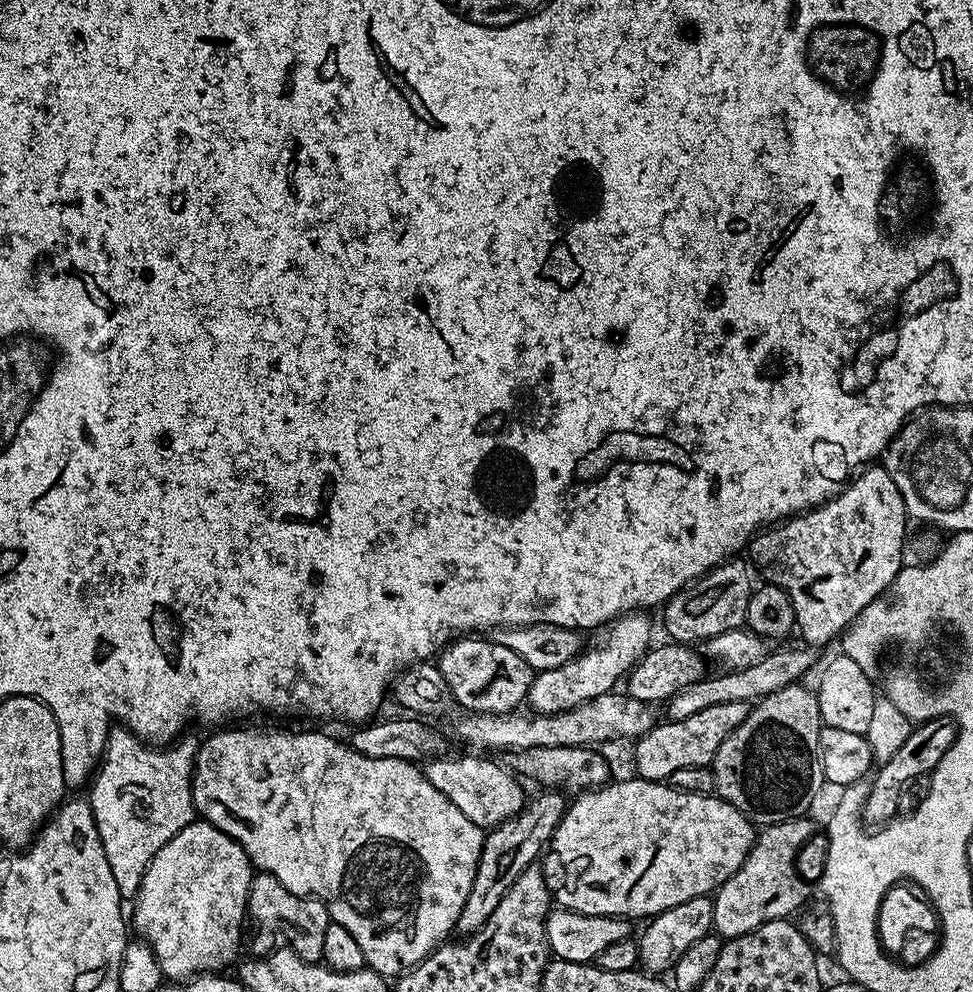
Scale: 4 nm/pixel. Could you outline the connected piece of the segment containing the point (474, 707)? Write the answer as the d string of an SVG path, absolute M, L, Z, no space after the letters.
M457 638L452 641L450 644L445 644L443 648L440 649L438 653L438 667L442 678L446 680L446 686L450 686L450 694L452 695L453 701L457 705L460 704L464 707L463 711L468 714L475 714L481 712L482 714L494 714L495 716L506 716L517 711L516 708L519 704L523 705L528 698L528 691L532 685L532 678L534 675L534 669L532 669L529 664L522 662L522 658L518 658L518 654L514 654L514 650L509 650L507 646L498 646L491 640L491 638Z

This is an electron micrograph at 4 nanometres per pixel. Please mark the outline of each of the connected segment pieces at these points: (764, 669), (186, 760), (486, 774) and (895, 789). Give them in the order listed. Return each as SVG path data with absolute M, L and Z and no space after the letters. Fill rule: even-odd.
M812 646L800 648L780 648L777 652L769 651L761 660L739 670L726 670L722 676L709 675L690 686L678 690L666 702L668 720L691 718L698 710L706 710L710 706L719 706L722 702L759 702L764 697L785 688L790 684L803 681L808 667L816 660L817 649Z
M118 724L109 729L107 746L104 747L101 762L97 765L89 787L91 790L88 794L88 801L121 899L130 900L135 897L140 888L141 878L148 869L154 854L196 818L193 806L192 776L197 752L202 742L200 738L190 733L183 733L178 741L162 747L146 743L123 725Z
M445 754L439 758L429 759L423 765L422 771L424 777L430 782L430 786L434 786L434 790L442 790L442 794L446 794L446 798L450 798L450 802L454 802L454 806L458 806L458 810L462 810L462 814L466 814L466 818L470 818L470 822L474 822L482 829L491 830L506 822L508 819L514 819L523 811L526 803L526 795L524 796L524 788L519 779L508 768L496 765L492 760L483 760L483 755L472 754L476 756L452 756Z
M948 716L934 717L924 723L917 723L912 733L889 761L881 763L871 777L872 785L863 793L862 820L868 826L883 826L889 820L897 819L900 803L909 795L919 776L931 774L943 755L950 750L957 734L956 723Z

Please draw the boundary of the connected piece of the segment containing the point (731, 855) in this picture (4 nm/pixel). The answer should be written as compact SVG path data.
M631 779L617 784L608 782L577 795L567 805L567 812L552 835L550 851L568 871L564 884L557 888L555 885L554 896L570 912L621 918L659 916L682 902L690 902L690 898L715 893L744 865L750 854L757 829L730 802L715 794L684 792L667 782Z

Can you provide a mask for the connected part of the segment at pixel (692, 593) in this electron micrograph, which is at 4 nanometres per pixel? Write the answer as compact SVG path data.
M729 558L716 565L705 576L692 581L686 587L675 592L668 603L663 605L664 628L677 644L689 646L713 640L718 634L726 634L743 629L746 624L746 606L754 591L754 583L748 577L749 565L740 558Z

